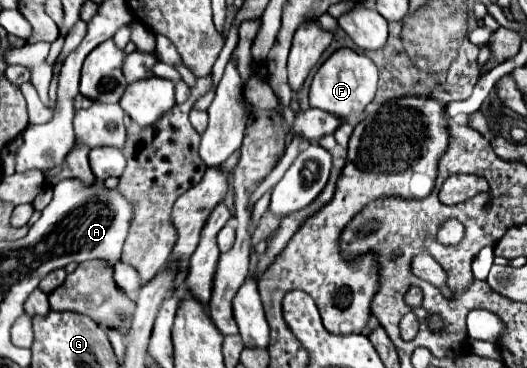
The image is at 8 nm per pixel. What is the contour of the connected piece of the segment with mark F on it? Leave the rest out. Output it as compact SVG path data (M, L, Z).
M347 47L337 49L313 75L313 81L309 87L309 105L329 111L341 119L349 117L351 113L361 113L375 97L377 77L379 77L379 71L367 55L361 55Z

